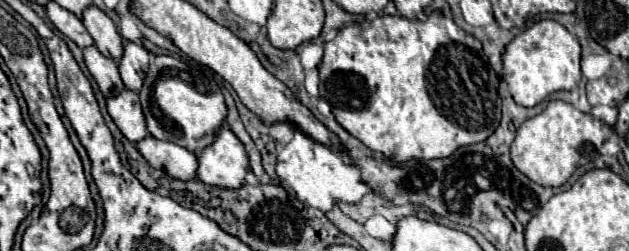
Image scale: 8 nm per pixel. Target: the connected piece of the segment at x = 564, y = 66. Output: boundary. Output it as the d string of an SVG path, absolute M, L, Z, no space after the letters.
M544 19L516 35L503 54L502 79L508 85L512 99L522 107L534 107L554 91L570 91L580 79L580 43L558 21Z

